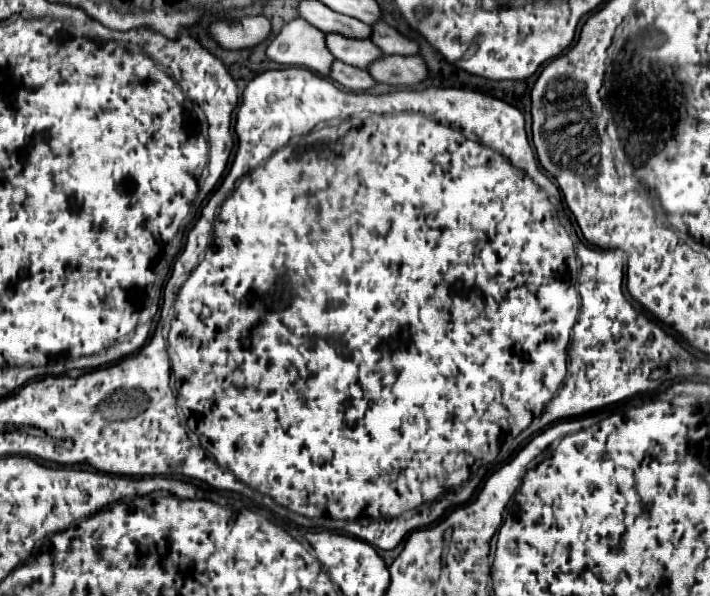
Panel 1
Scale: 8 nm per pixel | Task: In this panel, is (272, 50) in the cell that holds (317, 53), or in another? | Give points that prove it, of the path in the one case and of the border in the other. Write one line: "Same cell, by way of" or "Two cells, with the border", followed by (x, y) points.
Same cell, by way of (275, 53)

